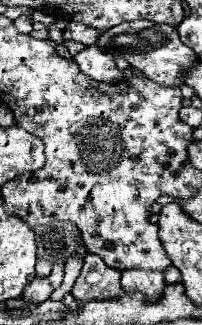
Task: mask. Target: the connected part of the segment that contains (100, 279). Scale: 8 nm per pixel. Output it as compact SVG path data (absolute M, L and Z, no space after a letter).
M87 254L71 294L77 302L113 300L123 294L119 278L119 270L111 270L111 266L107 266L99 256Z

